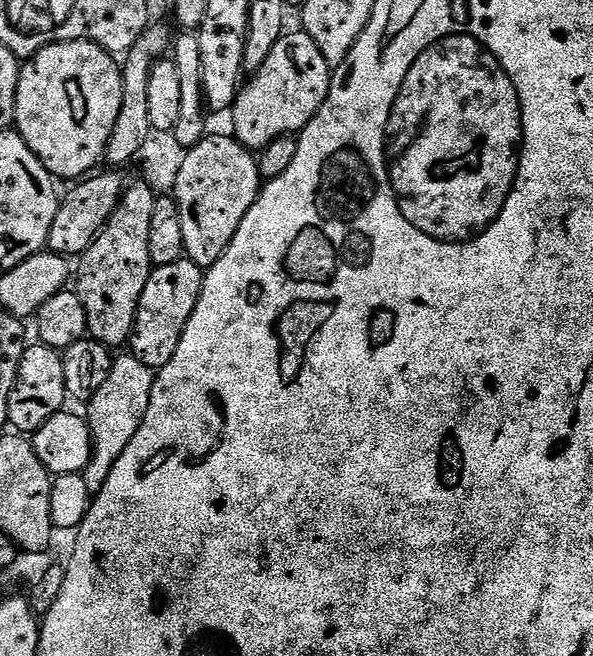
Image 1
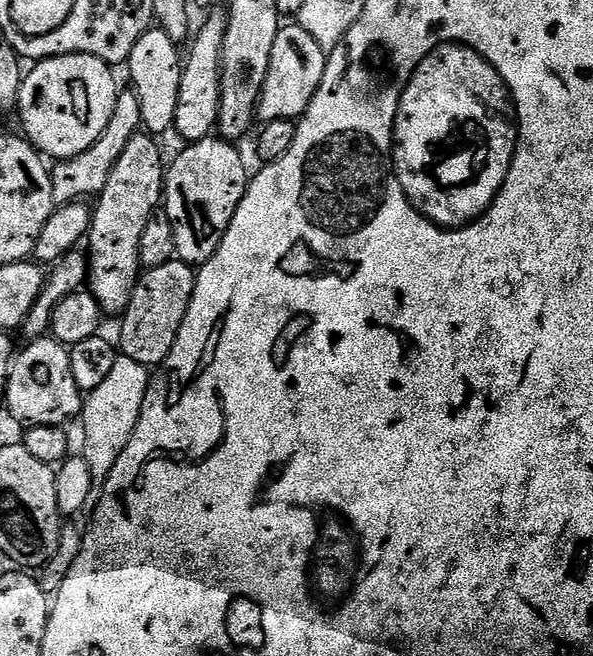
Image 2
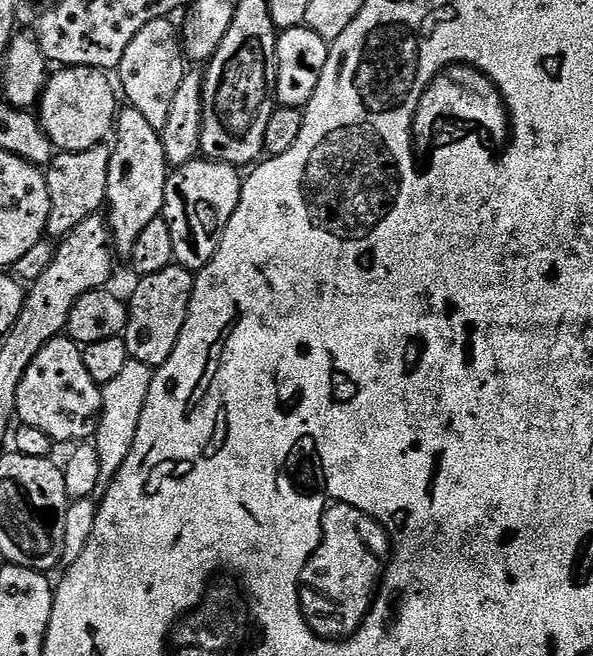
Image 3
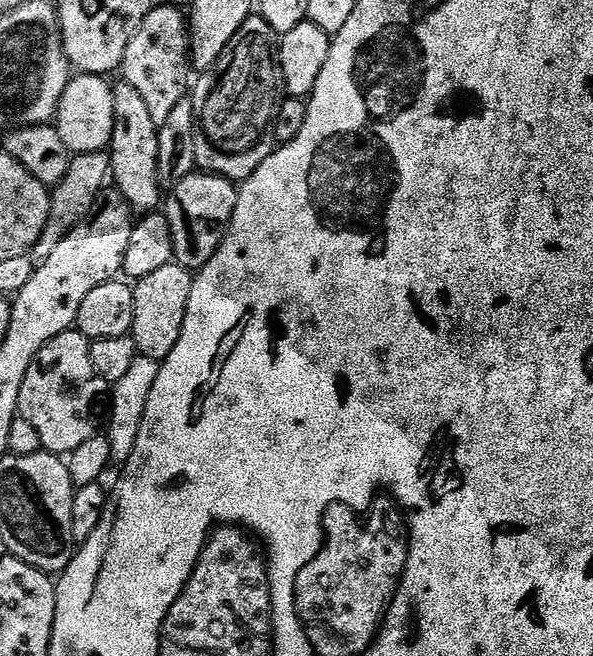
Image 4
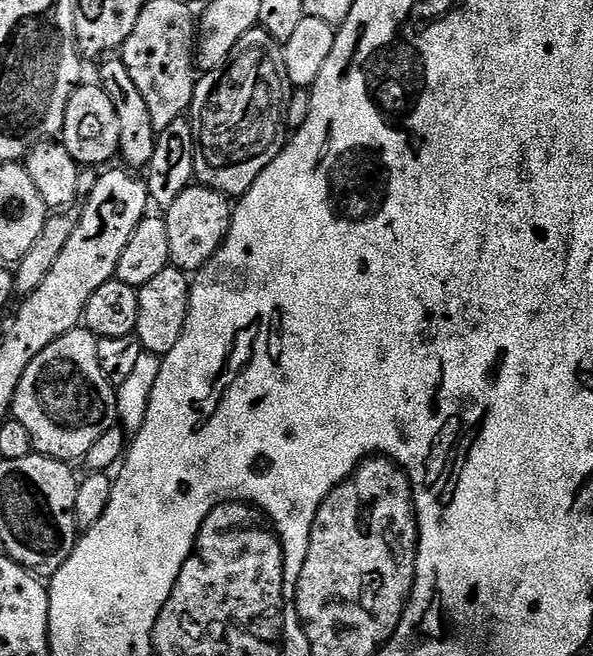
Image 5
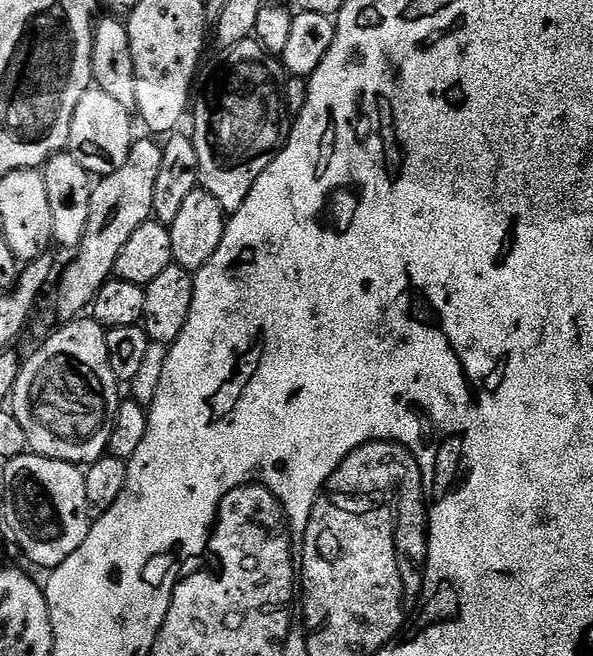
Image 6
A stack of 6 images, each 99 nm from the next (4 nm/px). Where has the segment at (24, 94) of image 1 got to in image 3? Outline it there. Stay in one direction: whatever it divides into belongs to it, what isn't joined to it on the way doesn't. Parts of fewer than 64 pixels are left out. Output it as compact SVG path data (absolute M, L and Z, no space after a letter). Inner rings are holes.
M61 67L48 77L40 94L38 119L44 133L52 139L53 149L81 152L109 139L118 115L118 92L99 68ZM113 88L113 89L112 89ZM108 136L108 137L107 137Z

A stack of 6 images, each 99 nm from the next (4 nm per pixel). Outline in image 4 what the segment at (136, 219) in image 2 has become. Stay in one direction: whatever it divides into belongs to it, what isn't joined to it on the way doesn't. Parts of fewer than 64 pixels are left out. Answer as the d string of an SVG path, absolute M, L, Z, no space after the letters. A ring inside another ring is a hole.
M112 84L114 94L114 130L110 145L110 176L115 191L122 194L133 213L147 214L162 204L162 189L158 182L158 134L160 129L150 118L150 110L138 90L129 84ZM116 180L116 184L115 184Z

